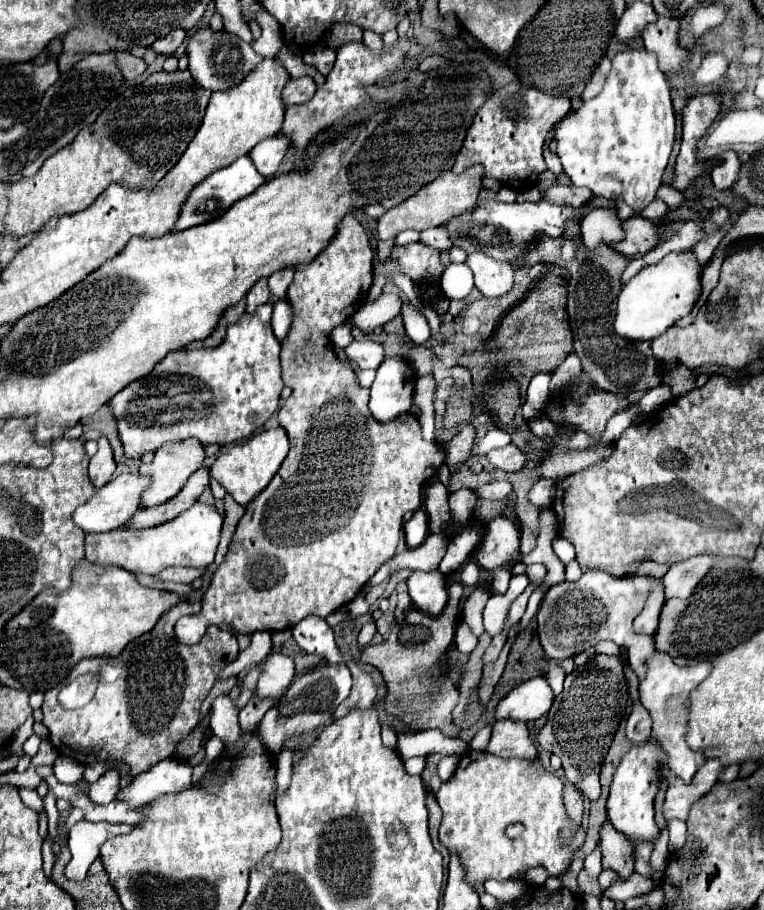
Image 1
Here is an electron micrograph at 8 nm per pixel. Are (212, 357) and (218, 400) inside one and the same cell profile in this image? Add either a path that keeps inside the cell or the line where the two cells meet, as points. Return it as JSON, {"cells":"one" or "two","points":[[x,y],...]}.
{"cells":"one","points":[[225,376]]}

